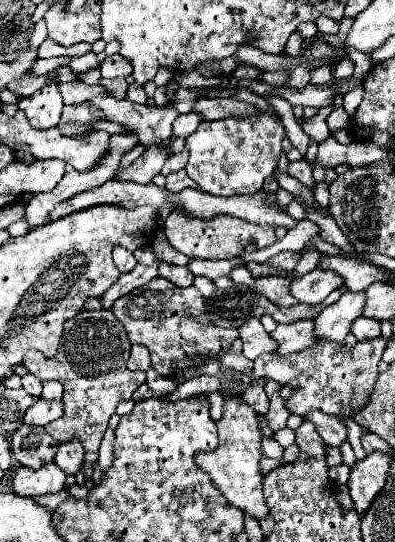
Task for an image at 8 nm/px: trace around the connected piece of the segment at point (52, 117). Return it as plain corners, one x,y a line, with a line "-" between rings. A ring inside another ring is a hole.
49,75
45,87
41,87
29,97
23,97
17,107
27,115
33,127
39,127
39,129
55,127
61,119
61,109
63,109
57,79

